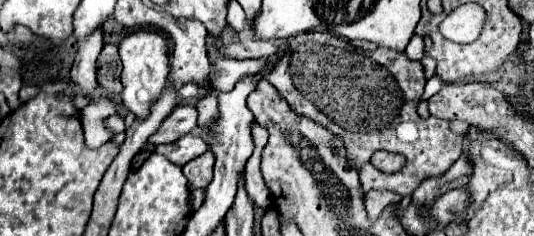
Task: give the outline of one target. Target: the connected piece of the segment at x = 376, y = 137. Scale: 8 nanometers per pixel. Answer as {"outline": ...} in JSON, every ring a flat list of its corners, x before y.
{"outline":[[304,32,288,42,288,48,276,62,276,66,266,74,268,82,286,98,296,114,304,114,314,122,320,122,324,128,340,134,344,138,344,146,348,150,348,158,352,162,368,162,374,150,390,150,406,156,406,172,360,172,360,182,366,192,370,190,394,190,400,196,412,194,420,180,436,174,444,174,462,154,462,146,466,142,464,134,454,134,444,120,438,118,420,118,416,112,418,98,422,88,426,86,420,62,412,62,406,54,392,52,388,48,376,48,366,52,362,48,354,48,348,40,336,38,330,32]]}

